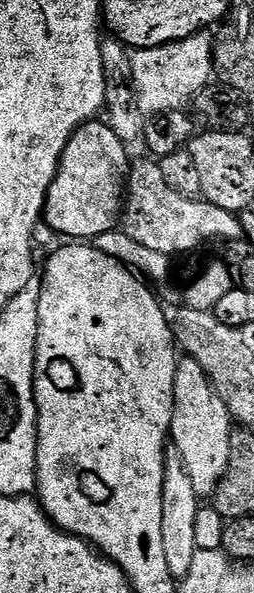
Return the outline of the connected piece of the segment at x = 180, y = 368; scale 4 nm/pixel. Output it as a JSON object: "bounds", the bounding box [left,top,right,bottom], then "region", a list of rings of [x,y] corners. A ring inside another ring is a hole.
{"bounds":[170,357,233,497],"region":[[[183,357],[175,368],[175,412],[171,418],[170,442],[185,461],[185,473],[200,497],[214,496],[231,460],[233,420],[225,401],[213,389],[205,369],[195,359]]]}

